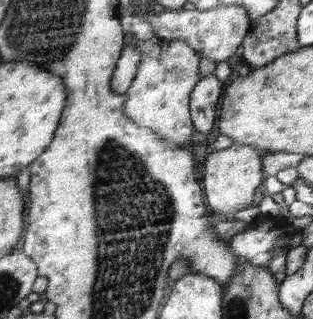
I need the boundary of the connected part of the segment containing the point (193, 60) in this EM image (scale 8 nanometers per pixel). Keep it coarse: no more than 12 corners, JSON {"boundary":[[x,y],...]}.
{"boundary":[[138,39],[126,116],[183,146],[201,54],[185,40]]}

